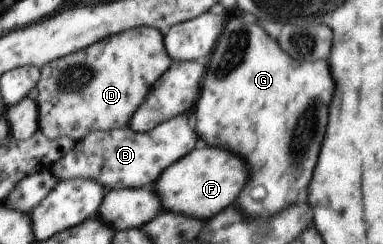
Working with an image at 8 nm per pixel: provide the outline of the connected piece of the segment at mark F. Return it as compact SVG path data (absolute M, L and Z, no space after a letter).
M202 147L193 149L182 159L170 164L158 176L154 189L160 198L163 211L206 221L235 201L244 183L247 182L246 177L248 173L242 159L224 149Z

